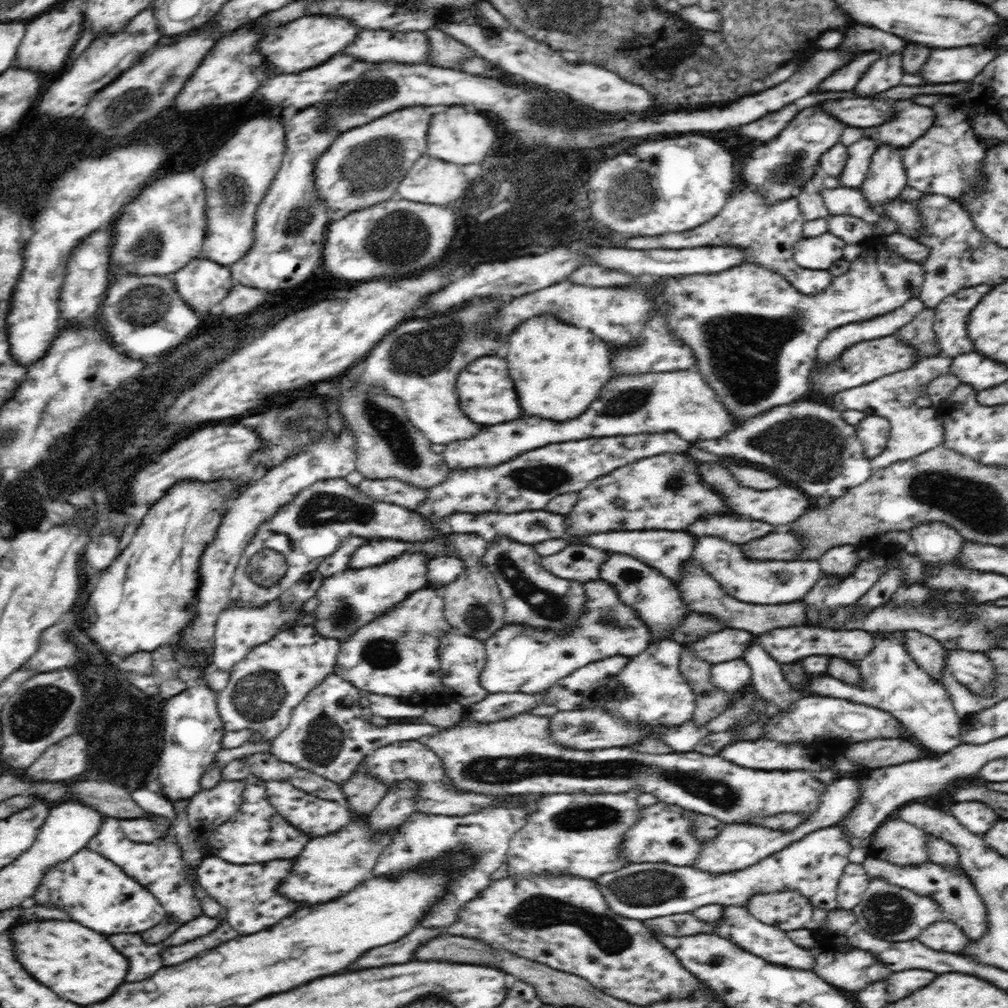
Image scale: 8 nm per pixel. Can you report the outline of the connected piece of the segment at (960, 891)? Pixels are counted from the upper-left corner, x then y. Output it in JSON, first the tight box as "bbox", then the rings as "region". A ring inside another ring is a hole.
{"bbox":[862,856,988,940],"region":[[[868,856],[862,865],[870,881],[883,878],[892,886],[913,890],[920,896],[927,896],[936,901],[942,909],[942,919],[944,921],[950,920],[956,926],[960,926],[968,938],[974,940],[986,932],[984,930],[986,928],[986,916],[988,916],[986,907],[984,907],[978,891],[962,867],[944,867],[930,860],[919,865],[900,866],[872,856]]]}

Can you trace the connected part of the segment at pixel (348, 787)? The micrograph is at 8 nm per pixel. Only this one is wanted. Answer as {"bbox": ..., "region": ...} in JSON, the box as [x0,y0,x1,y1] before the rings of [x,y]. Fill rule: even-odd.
{"bbox":[341,767,389,816],"region":[[[360,767],[341,786],[345,794],[345,804],[354,816],[367,816],[378,806],[389,787],[372,778]]]}

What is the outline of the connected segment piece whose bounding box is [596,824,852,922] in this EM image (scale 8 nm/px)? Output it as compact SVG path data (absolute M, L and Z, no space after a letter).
M836 824L826 828L820 828L807 834L790 846L786 846L764 860L736 872L726 874L710 874L703 870L698 870L694 866L676 866L662 864L658 862L640 862L640 864L628 864L620 870L602 874L596 879L597 886L606 901L608 908L614 912L614 915L622 919L634 919L634 921L650 921L654 918L666 917L667 915L694 913L698 908L709 905L742 906L747 907L750 897L755 894L785 891L786 889L796 889L802 893L808 901L814 906L825 911L838 908L837 886L840 882L840 876L848 866L848 854L852 850L850 840L845 838L843 828Z

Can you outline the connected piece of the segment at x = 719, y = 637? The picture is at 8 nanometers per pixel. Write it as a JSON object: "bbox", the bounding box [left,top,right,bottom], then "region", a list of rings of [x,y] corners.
{"bbox":[691,630,756,664],"region":[[[722,630],[718,634],[709,634],[691,644],[691,652],[696,658],[701,658],[712,664],[720,664],[741,658],[750,642],[756,636],[746,634],[742,630]]]}

